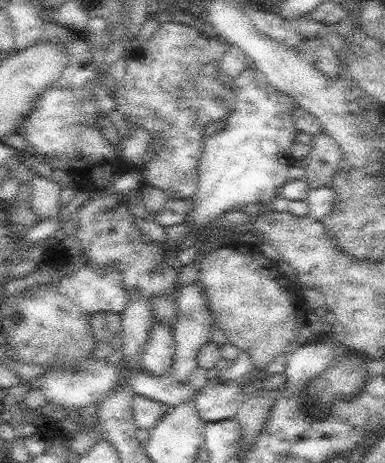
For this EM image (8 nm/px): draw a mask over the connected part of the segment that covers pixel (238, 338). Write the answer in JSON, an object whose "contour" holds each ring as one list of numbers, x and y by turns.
{"contour":[[244,244,241,249,212,250,202,261,198,276,198,283,204,285,208,295,215,324,231,344,252,356,254,370,258,372,278,355,287,354,297,344,300,329,309,325,310,306,296,284,255,244]]}

